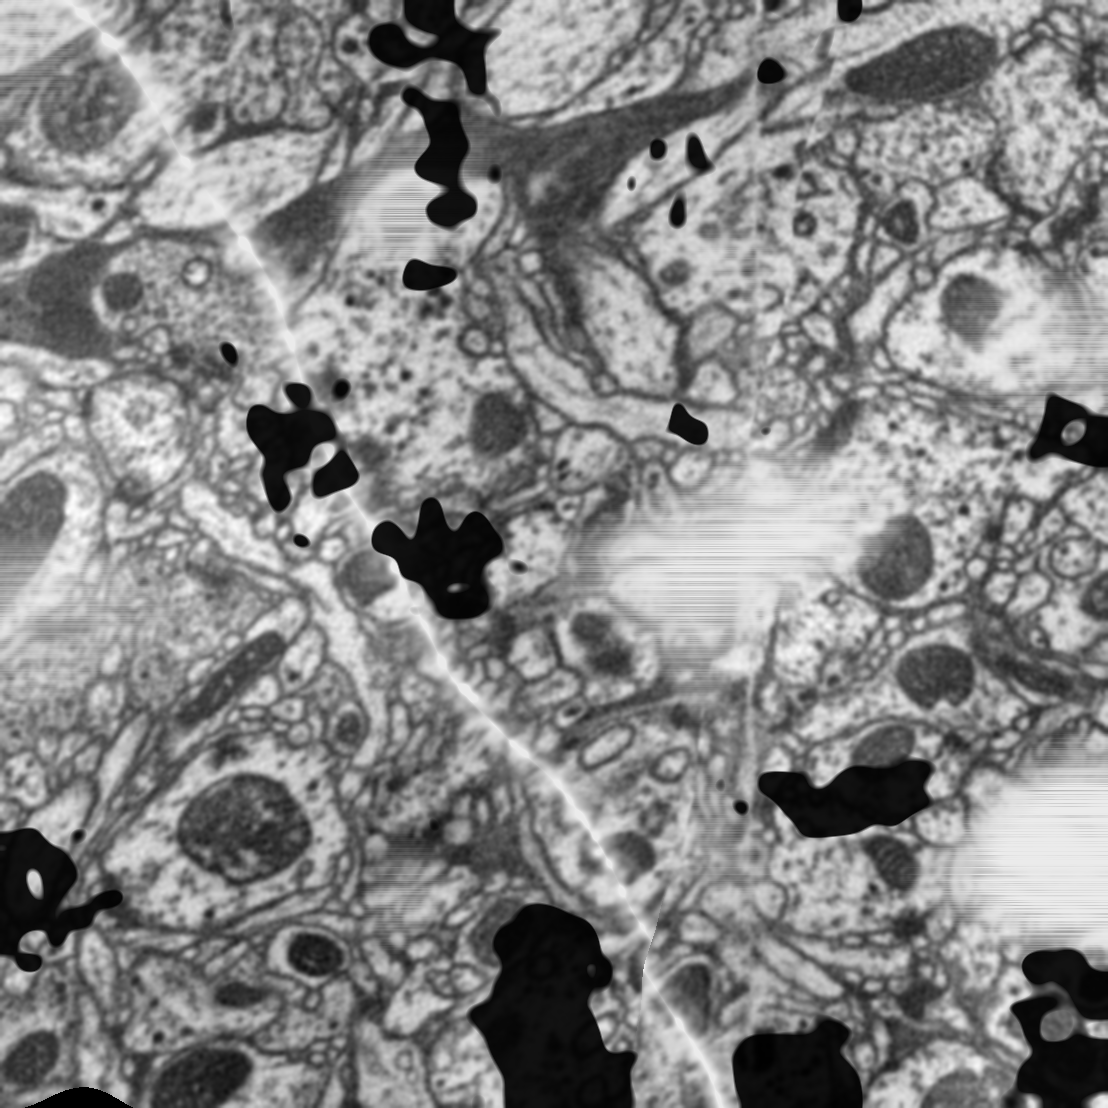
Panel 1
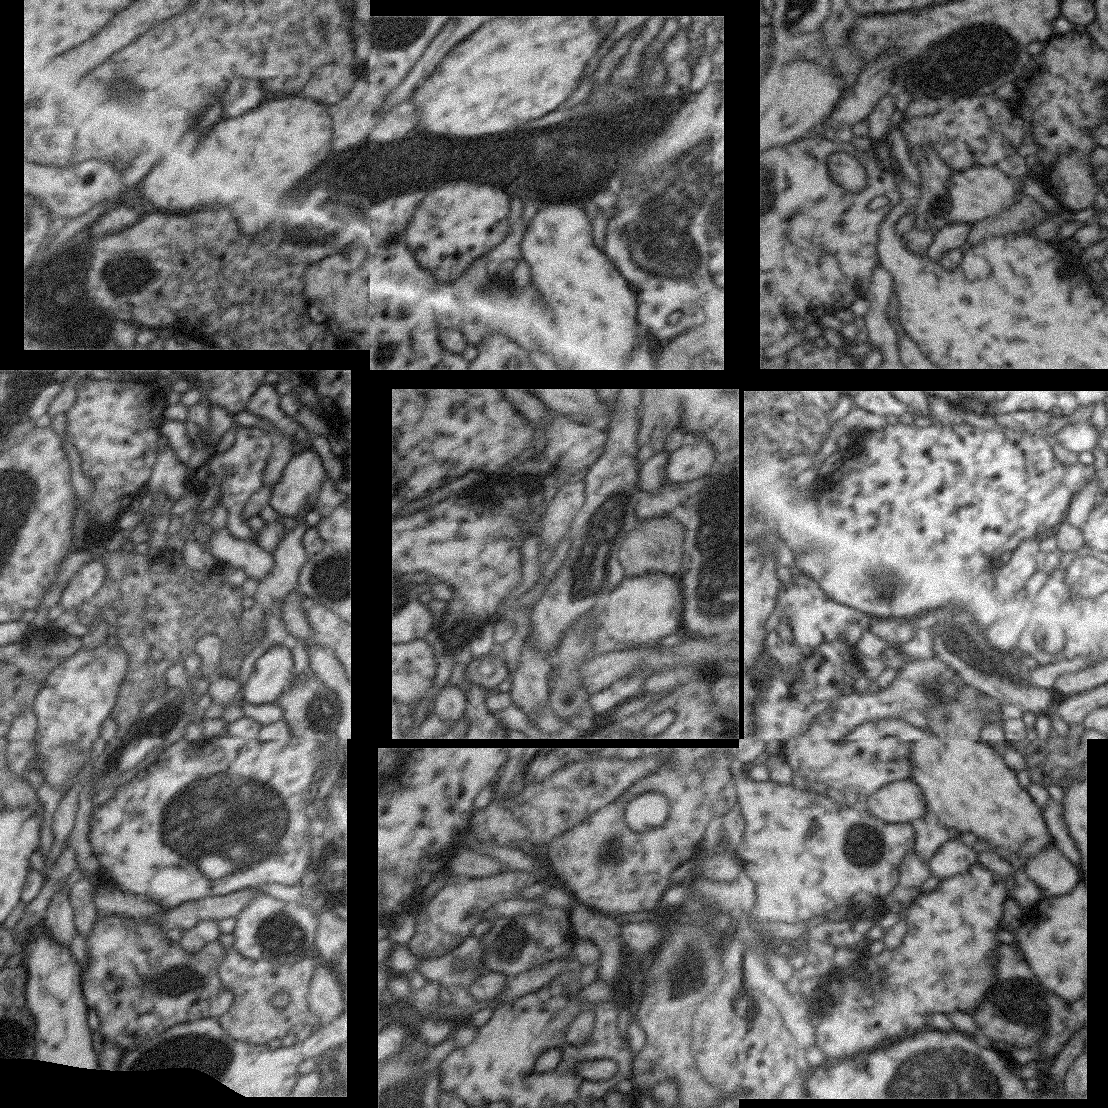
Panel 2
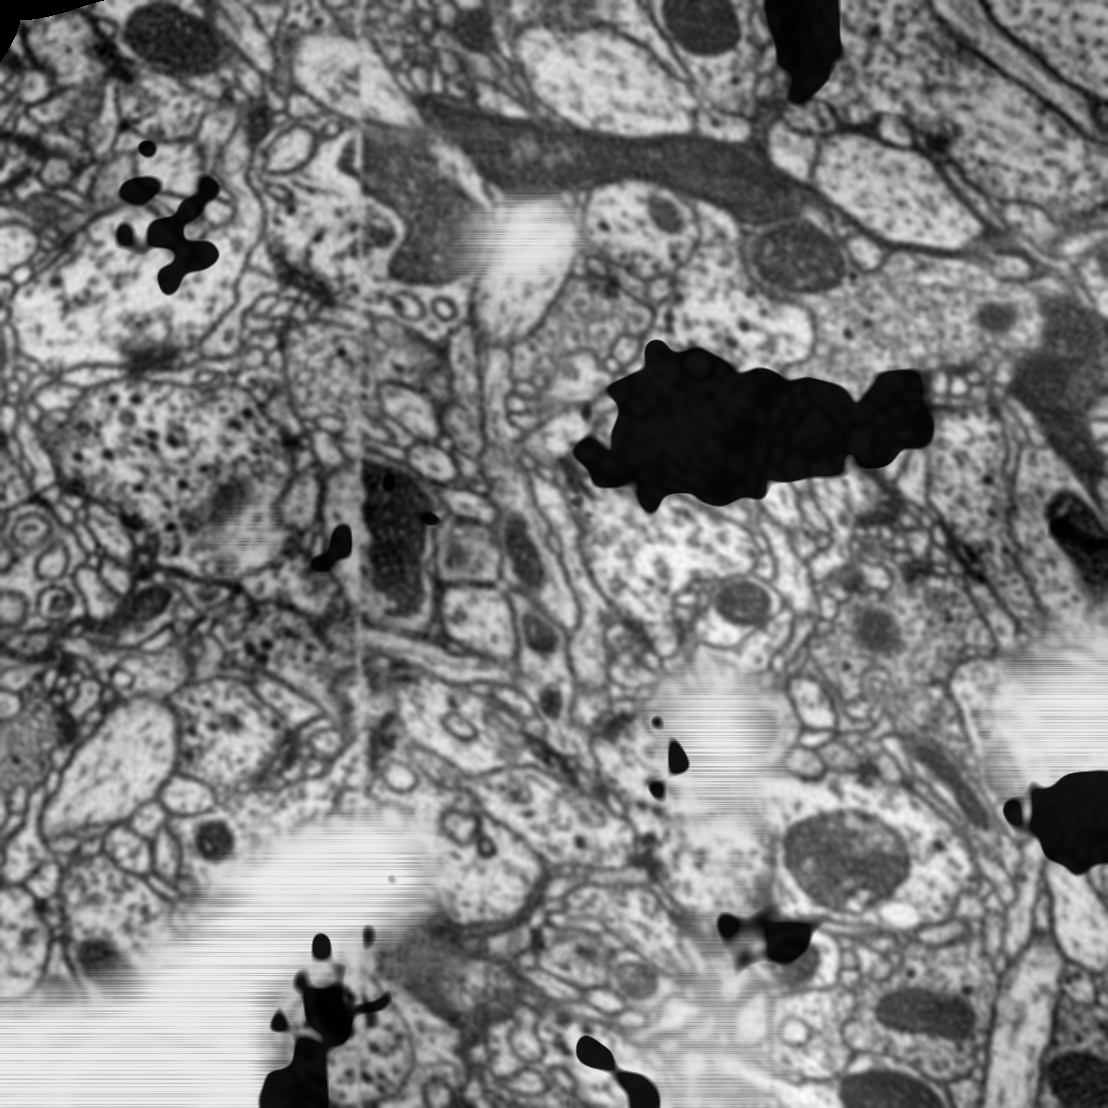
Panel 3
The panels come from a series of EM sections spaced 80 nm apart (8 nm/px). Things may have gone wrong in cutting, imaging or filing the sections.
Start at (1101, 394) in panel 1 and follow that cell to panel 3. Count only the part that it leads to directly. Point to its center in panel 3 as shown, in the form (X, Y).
(51, 397)

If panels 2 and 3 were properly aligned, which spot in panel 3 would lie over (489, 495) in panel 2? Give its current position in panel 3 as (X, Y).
(631, 499)

